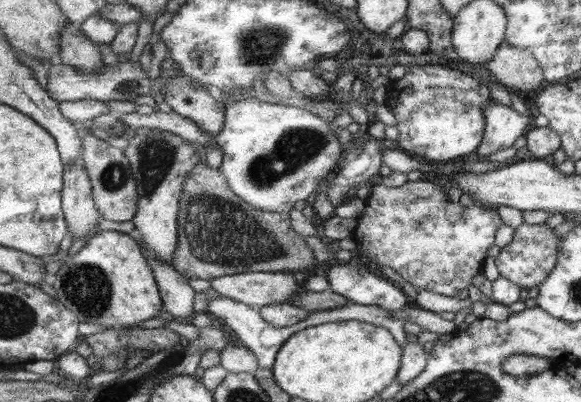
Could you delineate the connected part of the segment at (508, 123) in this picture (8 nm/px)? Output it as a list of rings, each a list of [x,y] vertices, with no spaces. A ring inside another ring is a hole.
[[[493,100],[485,105],[486,127],[484,141],[476,151],[477,158],[493,154],[497,150],[509,148],[527,134],[527,128],[531,128],[531,116],[523,116],[510,106],[500,104]]]

